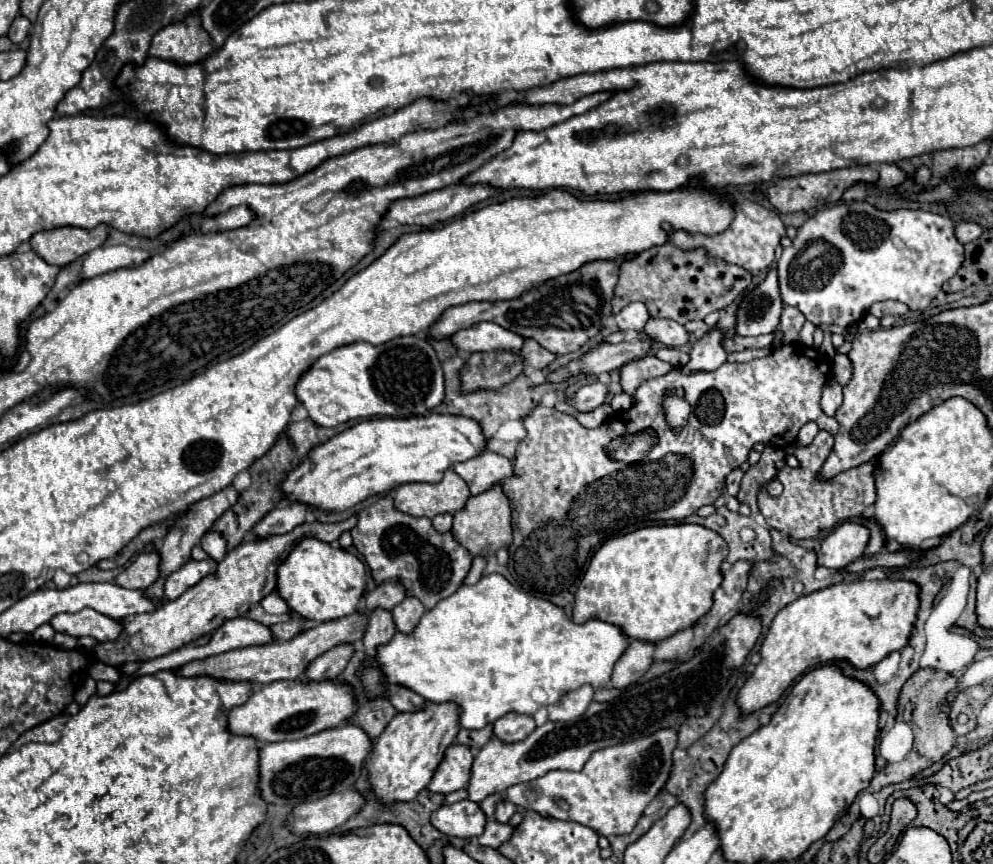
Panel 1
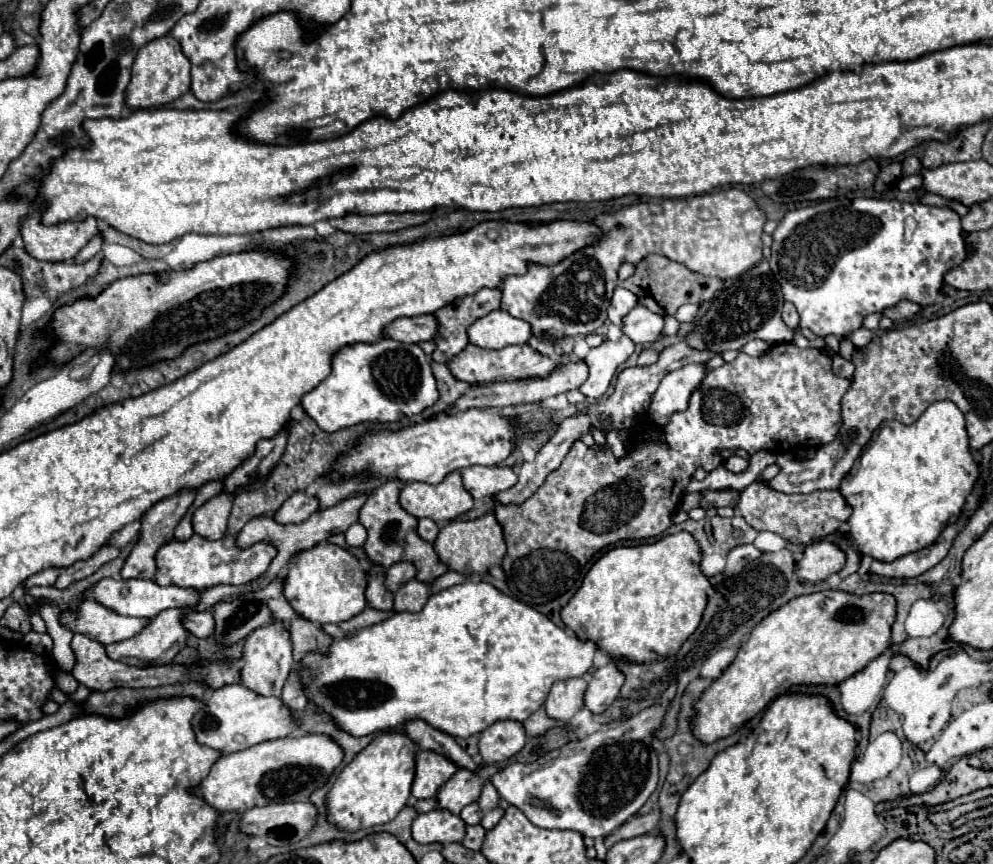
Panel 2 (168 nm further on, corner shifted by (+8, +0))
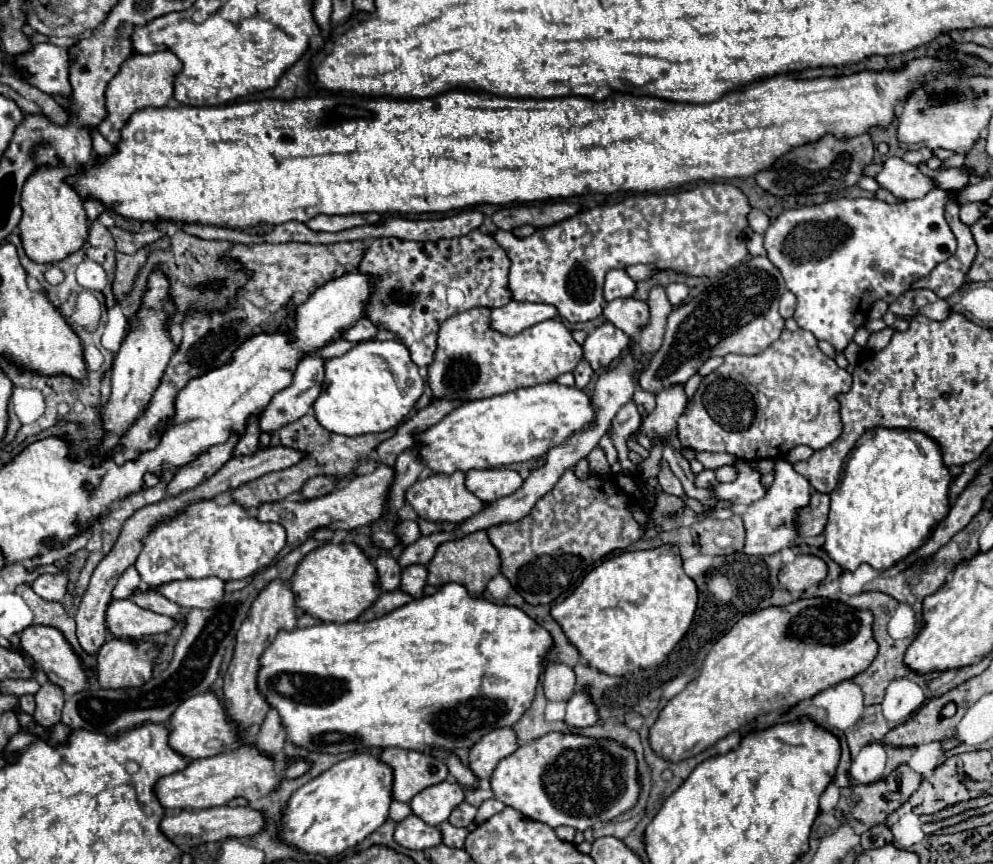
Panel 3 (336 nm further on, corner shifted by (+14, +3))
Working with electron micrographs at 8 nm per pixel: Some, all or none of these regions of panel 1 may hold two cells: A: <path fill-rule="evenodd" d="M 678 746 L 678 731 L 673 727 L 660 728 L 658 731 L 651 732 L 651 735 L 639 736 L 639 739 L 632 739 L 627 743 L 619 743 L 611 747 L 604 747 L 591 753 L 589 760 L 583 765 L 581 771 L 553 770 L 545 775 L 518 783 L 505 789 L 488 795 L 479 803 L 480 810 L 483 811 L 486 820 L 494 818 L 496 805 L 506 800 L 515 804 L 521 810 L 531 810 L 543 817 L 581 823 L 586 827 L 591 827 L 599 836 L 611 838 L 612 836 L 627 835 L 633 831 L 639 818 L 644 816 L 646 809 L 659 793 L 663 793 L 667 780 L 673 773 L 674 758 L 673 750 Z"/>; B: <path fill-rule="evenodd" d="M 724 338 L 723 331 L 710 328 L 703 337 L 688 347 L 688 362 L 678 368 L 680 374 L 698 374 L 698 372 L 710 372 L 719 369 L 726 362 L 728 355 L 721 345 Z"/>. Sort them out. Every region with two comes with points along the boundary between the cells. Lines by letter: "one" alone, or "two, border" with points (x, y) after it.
A: one
B: one

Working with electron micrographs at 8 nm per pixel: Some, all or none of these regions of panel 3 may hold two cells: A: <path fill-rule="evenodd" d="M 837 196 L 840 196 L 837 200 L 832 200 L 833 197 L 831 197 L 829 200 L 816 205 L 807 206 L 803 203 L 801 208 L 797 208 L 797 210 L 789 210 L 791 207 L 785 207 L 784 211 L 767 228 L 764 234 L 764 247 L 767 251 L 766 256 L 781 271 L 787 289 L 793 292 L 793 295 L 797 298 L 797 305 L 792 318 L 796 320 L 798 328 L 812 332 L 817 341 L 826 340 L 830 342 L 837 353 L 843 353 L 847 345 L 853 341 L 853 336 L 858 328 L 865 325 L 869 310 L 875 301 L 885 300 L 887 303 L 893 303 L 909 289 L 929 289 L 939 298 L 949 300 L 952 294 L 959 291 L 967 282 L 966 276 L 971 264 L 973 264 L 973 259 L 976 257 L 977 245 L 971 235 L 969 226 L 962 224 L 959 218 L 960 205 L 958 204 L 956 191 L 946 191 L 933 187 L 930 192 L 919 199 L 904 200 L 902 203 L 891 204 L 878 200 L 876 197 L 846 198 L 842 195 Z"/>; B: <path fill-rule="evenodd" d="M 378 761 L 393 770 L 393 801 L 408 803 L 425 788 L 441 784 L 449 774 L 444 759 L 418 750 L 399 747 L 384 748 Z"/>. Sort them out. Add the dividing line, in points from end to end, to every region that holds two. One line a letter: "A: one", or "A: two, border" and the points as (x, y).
A: two, border (949, 191), (943, 215), (954, 235), (956, 248), (949, 257), (917, 279), (910, 288)
B: one

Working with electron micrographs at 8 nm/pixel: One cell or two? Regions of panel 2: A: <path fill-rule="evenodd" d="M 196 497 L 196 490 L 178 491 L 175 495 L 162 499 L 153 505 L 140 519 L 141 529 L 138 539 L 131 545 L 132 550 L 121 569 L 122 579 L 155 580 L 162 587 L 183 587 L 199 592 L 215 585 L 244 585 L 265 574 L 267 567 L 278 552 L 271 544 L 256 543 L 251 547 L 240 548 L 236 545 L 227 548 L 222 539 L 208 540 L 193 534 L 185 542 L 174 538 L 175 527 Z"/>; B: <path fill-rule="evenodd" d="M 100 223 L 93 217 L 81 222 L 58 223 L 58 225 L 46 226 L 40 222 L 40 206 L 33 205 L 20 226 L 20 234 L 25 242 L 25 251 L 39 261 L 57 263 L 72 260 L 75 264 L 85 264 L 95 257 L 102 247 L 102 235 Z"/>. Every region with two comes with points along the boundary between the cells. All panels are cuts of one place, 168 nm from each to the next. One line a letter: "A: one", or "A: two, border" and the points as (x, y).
A: two, border (174, 538), (166, 542), (156, 553), (154, 579)
B: two, border (99, 234), (85, 246), (72, 260)

